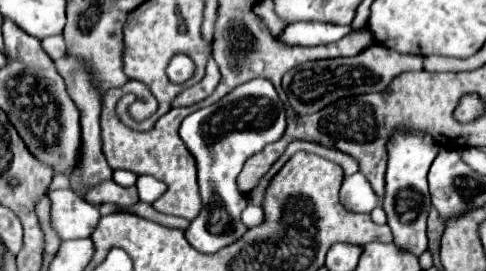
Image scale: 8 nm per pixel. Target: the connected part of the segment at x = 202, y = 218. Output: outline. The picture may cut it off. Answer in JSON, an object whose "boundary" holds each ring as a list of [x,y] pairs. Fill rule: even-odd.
{"boundary":[[[266,78],[250,80],[248,84],[232,90],[232,94],[184,118],[180,126],[180,138],[196,158],[200,196],[204,204],[202,214],[184,230],[190,246],[202,254],[216,254],[248,232],[248,226],[244,226],[240,220],[240,214],[246,208],[246,198],[236,192],[236,176],[242,172],[244,162],[252,154],[260,152],[266,144],[280,140],[284,130],[284,104],[280,102],[272,82]]]}

